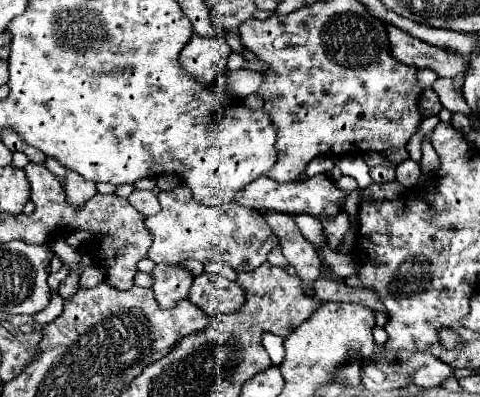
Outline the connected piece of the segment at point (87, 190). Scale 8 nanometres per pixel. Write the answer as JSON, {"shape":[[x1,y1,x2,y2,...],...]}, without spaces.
{"shape":[[45,158,45,166,57,178,61,178,63,188,67,192,67,200,73,206,81,206,83,202,87,202,89,198,93,198,97,194,95,182,87,182,83,176,75,174,75,170,67,170,67,166,63,166,61,162,55,162,55,158]]}

